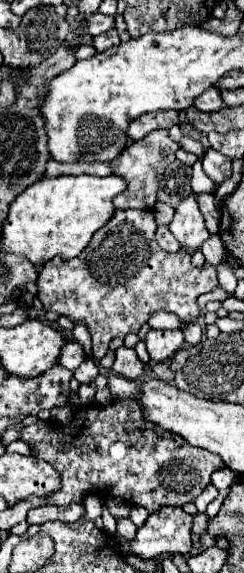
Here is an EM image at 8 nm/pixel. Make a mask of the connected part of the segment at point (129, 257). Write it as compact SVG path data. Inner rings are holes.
M116 210L116 214L108 220L104 228L100 228L92 242L72 260L54 258L44 264L42 272L38 274L36 286L38 286L38 300L42 294L42 306L44 310L54 310L62 316L68 316L72 322L84 322L90 330L92 342L92 355L100 360L109 350L112 338L134 332L138 334L140 326L148 322L150 314L154 310L168 310L174 312L182 322L194 322L200 314L200 308L196 304L198 296L204 292L210 292L216 288L216 268L212 264L204 264L202 270L192 266L190 252L178 250L176 254L164 252L158 242L154 240L156 234L156 222L150 210Z

